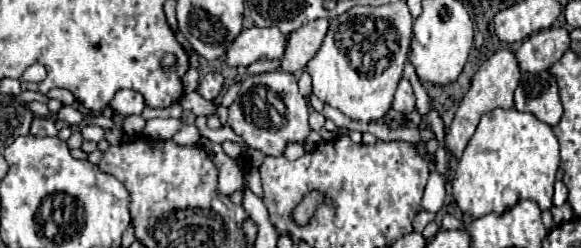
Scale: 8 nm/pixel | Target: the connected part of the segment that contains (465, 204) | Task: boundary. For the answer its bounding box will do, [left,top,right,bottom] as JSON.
[454,108,560,218]

